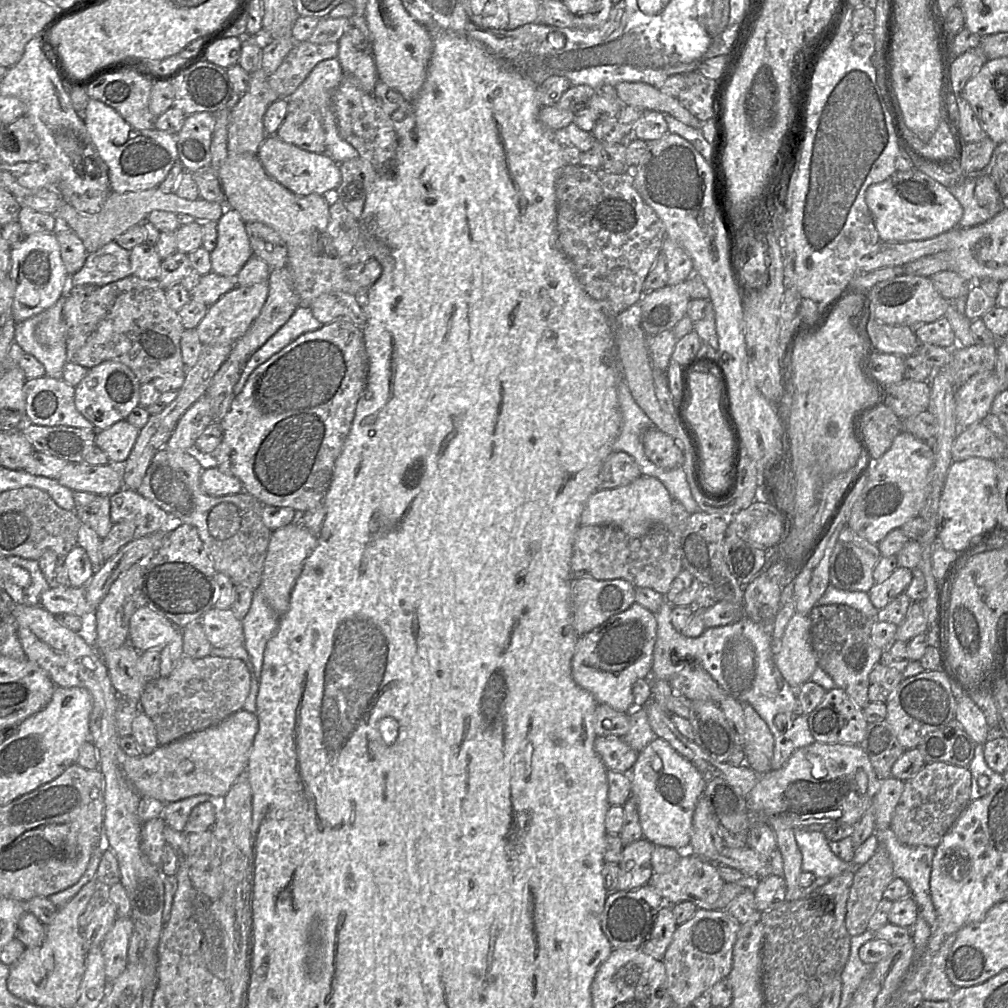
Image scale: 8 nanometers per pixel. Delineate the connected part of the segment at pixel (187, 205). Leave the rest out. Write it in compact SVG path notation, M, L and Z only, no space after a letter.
M158 187L137 191L117 193L110 191L102 209L95 214L83 214L64 200L59 206L55 217L63 218L73 231L84 243L88 254L94 253L104 245L115 241L115 239L135 225L140 225L146 221L147 216L154 210L167 211L174 214L188 214L198 221L218 221L224 211L225 204L209 202L204 199L186 200L175 193L163 193Z

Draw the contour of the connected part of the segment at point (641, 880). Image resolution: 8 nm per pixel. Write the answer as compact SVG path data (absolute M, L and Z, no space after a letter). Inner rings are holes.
M640 839L624 846L618 865L615 891L630 891L646 885L654 873L651 854L654 844Z

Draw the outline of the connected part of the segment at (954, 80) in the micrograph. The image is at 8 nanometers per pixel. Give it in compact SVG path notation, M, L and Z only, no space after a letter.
M979 47L969 49L960 56L950 59L946 79L949 74L951 88L955 95L960 95L967 82L979 72L987 61L988 58Z

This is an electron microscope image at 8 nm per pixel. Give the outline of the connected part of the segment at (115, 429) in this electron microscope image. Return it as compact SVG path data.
M126 419L118 421L109 428L96 432L95 446L107 455L110 463L121 466L130 455L139 431Z

